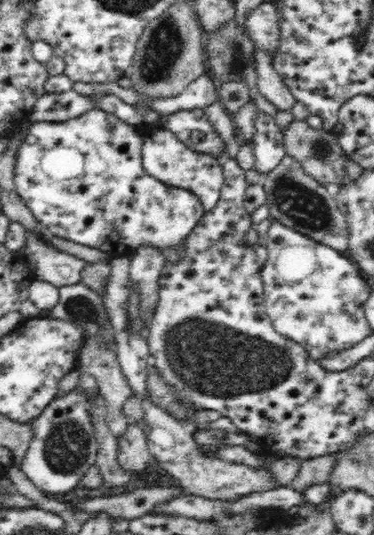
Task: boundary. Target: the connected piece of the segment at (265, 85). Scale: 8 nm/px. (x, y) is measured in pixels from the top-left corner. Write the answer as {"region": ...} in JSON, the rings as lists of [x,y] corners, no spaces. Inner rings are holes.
{"region":[[[257,46],[257,50],[253,52],[253,59],[255,59],[259,92],[269,102],[272,102],[278,110],[289,111],[290,108],[293,108],[296,98],[286,87],[281,75],[274,69],[272,55]]]}

